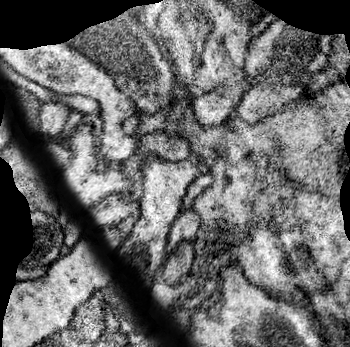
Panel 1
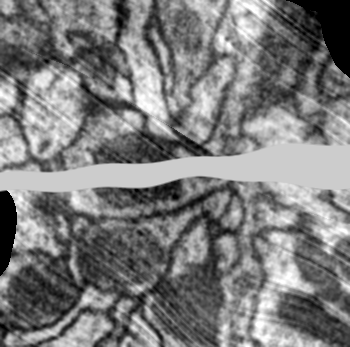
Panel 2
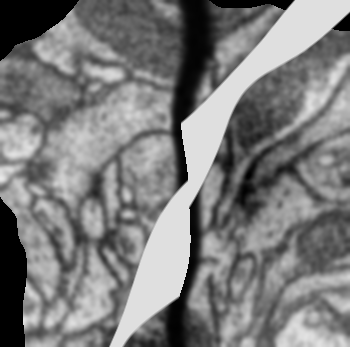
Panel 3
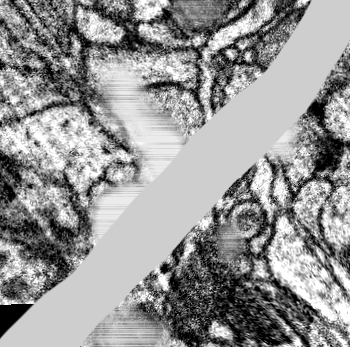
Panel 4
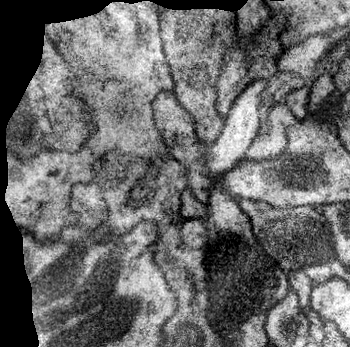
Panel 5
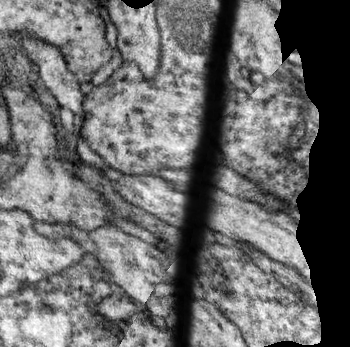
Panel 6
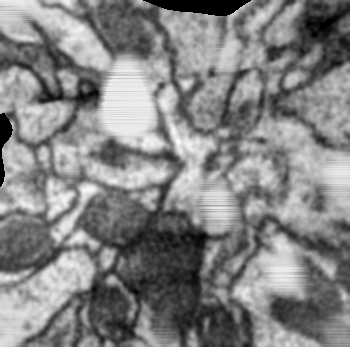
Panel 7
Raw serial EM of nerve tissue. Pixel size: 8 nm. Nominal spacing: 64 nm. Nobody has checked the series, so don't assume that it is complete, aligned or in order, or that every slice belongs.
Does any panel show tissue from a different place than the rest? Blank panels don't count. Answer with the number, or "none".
6

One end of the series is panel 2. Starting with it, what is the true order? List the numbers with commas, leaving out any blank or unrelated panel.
2, 5, 7, 1, 4, 3

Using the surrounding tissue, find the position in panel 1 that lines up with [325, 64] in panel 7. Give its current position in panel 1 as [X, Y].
[289, 89]

